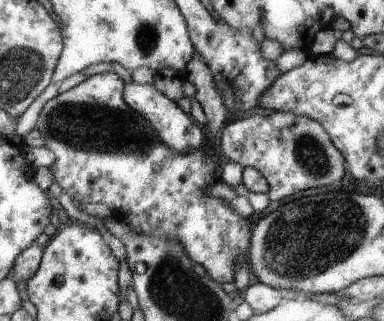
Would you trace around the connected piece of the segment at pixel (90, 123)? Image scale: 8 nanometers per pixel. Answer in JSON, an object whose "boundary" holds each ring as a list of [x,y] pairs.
{"boundary":[[[113,71],[94,74],[42,106],[35,128],[44,136],[44,147],[55,156],[50,175],[76,205],[102,202],[114,206],[115,216],[125,219],[138,234],[178,238],[188,256],[213,280],[220,280],[220,284],[232,282],[236,277],[236,260],[249,259],[254,226],[221,198],[206,196],[206,190],[218,181],[216,160],[202,149],[184,154],[164,146],[152,126],[124,101],[125,87],[124,80]]]}

